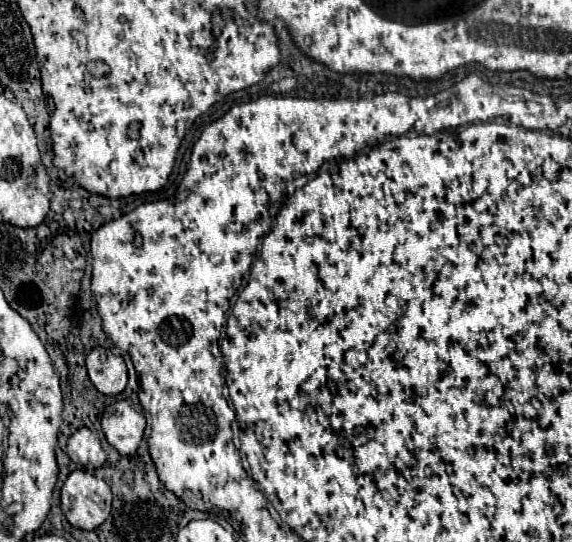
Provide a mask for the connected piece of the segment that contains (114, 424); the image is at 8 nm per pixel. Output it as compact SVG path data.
M125 400L115 402L115 412L101 420L107 442L121 454L133 456L141 444L145 430L145 416L135 412Z

